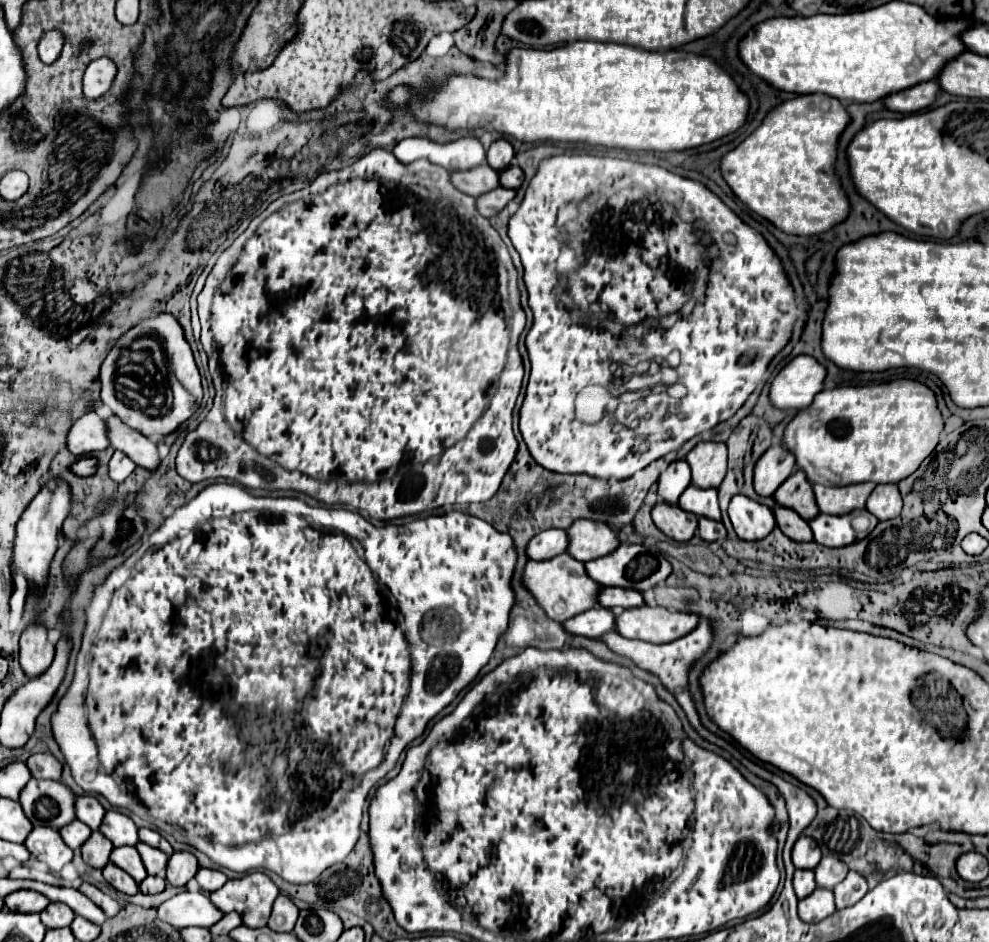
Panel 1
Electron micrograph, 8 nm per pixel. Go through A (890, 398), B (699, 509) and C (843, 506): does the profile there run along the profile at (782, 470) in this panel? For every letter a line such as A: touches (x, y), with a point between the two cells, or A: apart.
A: touches (790, 452)
B: apart
C: apart

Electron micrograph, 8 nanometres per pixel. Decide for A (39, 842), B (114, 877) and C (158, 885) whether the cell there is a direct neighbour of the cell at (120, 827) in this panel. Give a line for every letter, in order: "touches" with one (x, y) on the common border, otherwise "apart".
A: apart
B: apart
C: apart

